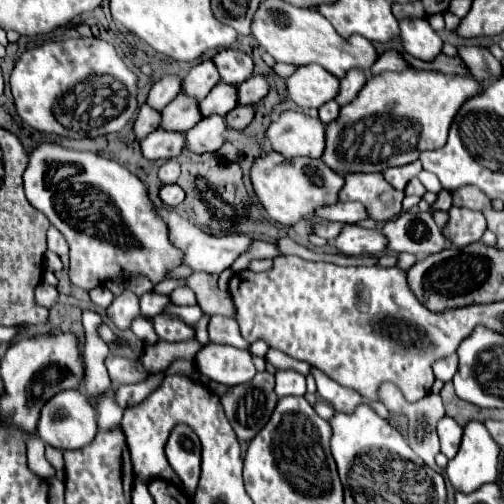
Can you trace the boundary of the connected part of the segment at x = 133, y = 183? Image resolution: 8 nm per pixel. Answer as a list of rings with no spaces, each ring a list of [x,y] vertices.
[[[43,143],[33,153],[29,153],[29,167],[25,169],[23,181],[27,201],[65,235],[71,257],[69,277],[85,291],[105,285],[105,281],[111,279],[127,281],[137,275],[143,275],[153,285],[157,285],[183,263],[183,251],[171,243],[169,227],[149,201],[145,185],[117,161],[87,151],[73,151],[53,143]]]

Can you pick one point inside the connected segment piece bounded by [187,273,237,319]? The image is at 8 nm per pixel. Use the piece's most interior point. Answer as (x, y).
(212, 300)

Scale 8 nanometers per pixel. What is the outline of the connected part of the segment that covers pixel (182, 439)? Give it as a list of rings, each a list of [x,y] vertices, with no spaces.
[[[177,425],[169,435],[169,441],[165,445],[165,455],[173,471],[179,475],[187,493],[195,495],[199,475],[201,475],[199,437],[187,425]]]

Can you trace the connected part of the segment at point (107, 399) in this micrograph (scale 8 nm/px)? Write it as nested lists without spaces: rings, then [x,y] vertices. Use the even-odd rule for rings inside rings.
[[[109,393],[95,397],[95,407],[99,413],[99,429],[113,429],[119,425],[123,417],[123,409],[115,403],[115,399]]]

